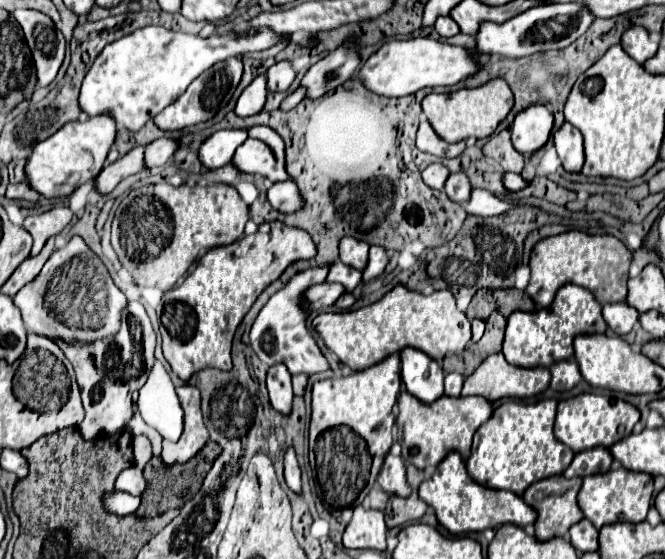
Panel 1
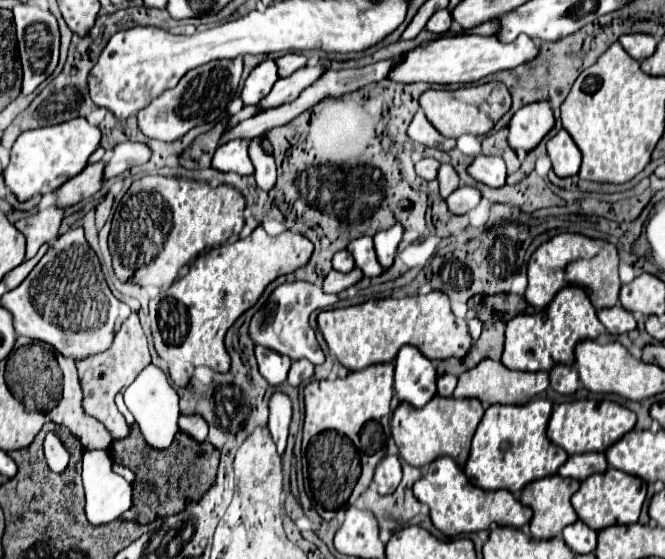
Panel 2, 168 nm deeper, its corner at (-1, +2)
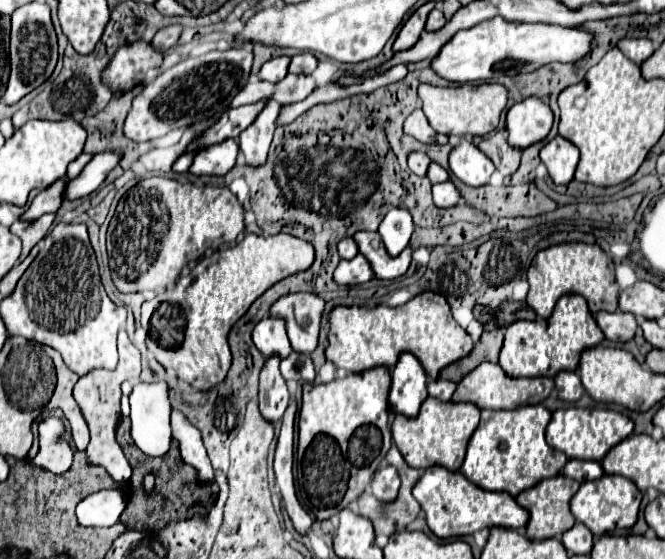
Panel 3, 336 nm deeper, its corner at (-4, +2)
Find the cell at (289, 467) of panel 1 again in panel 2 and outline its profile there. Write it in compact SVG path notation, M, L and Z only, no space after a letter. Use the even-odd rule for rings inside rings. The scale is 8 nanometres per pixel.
M275 392L269 400L269 432L273 442L277 444L279 454L285 454L287 438L289 438L289 424L291 424L291 402L285 394Z

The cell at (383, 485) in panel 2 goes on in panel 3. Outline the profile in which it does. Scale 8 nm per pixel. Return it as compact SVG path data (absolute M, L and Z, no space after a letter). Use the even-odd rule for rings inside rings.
M388 464L380 466L370 482L370 492L384 504L388 504L396 498L398 488L400 488L400 478L398 478L396 470L392 470L392 466L388 466Z

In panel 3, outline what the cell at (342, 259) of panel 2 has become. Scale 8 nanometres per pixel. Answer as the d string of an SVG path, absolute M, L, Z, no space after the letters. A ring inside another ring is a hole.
M348 236L348 238L342 238L340 242L338 242L338 254L340 254L340 258L354 258L356 254L358 254L358 246L356 246L356 242L354 242L354 238L352 236Z

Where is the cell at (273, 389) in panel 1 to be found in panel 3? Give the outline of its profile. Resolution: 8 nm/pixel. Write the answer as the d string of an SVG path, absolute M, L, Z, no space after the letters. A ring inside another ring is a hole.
M264 316L254 326L252 340L264 356L278 352L282 358L286 358L292 352L290 342L288 342L286 332L284 332L284 322L276 320L276 318L270 318L270 316Z

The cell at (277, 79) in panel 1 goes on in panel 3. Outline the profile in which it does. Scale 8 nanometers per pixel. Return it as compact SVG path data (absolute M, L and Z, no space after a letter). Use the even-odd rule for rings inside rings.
M304 52L304 54L298 54L298 56L292 58L292 62L290 62L290 72L292 72L292 74L312 74L312 72L316 70L316 66L318 66L316 56Z

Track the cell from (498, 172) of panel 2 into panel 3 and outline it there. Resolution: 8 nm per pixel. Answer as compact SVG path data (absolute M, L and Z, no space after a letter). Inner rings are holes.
M460 140L448 156L448 166L458 180L468 186L484 186L488 184L494 166L486 154L482 154L472 142Z

